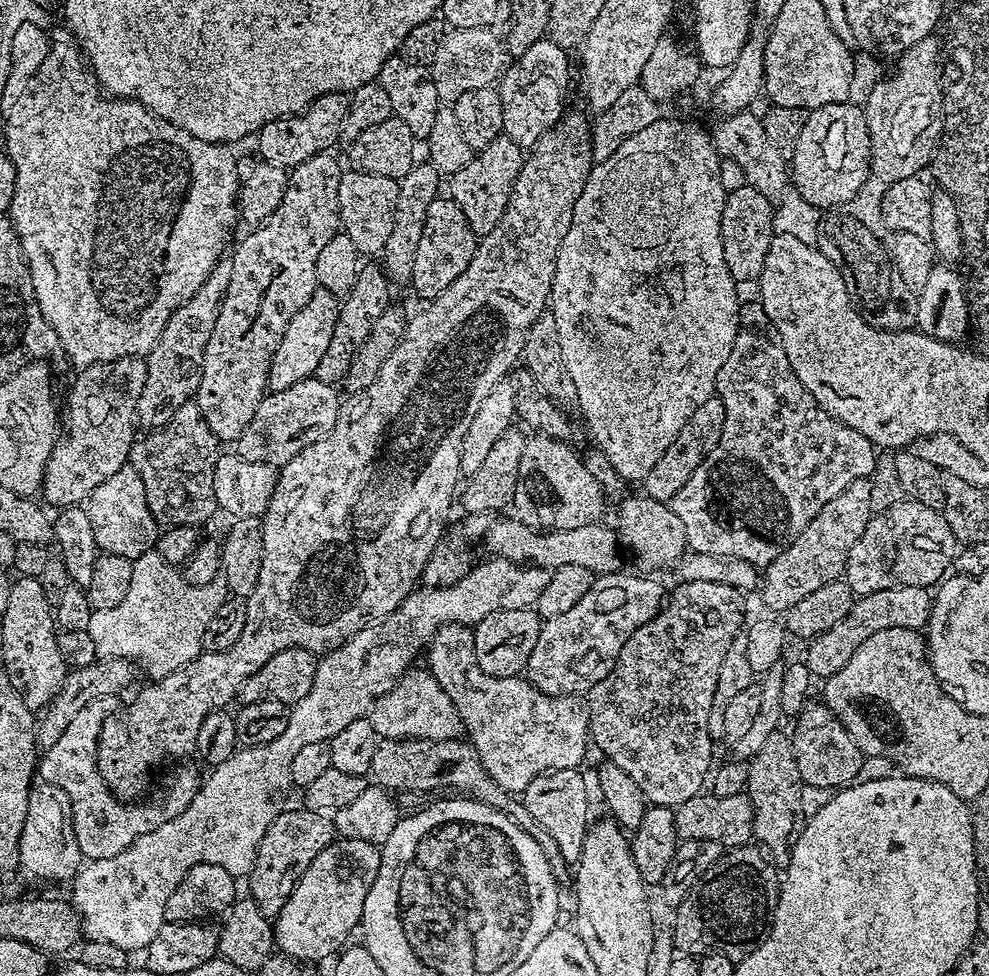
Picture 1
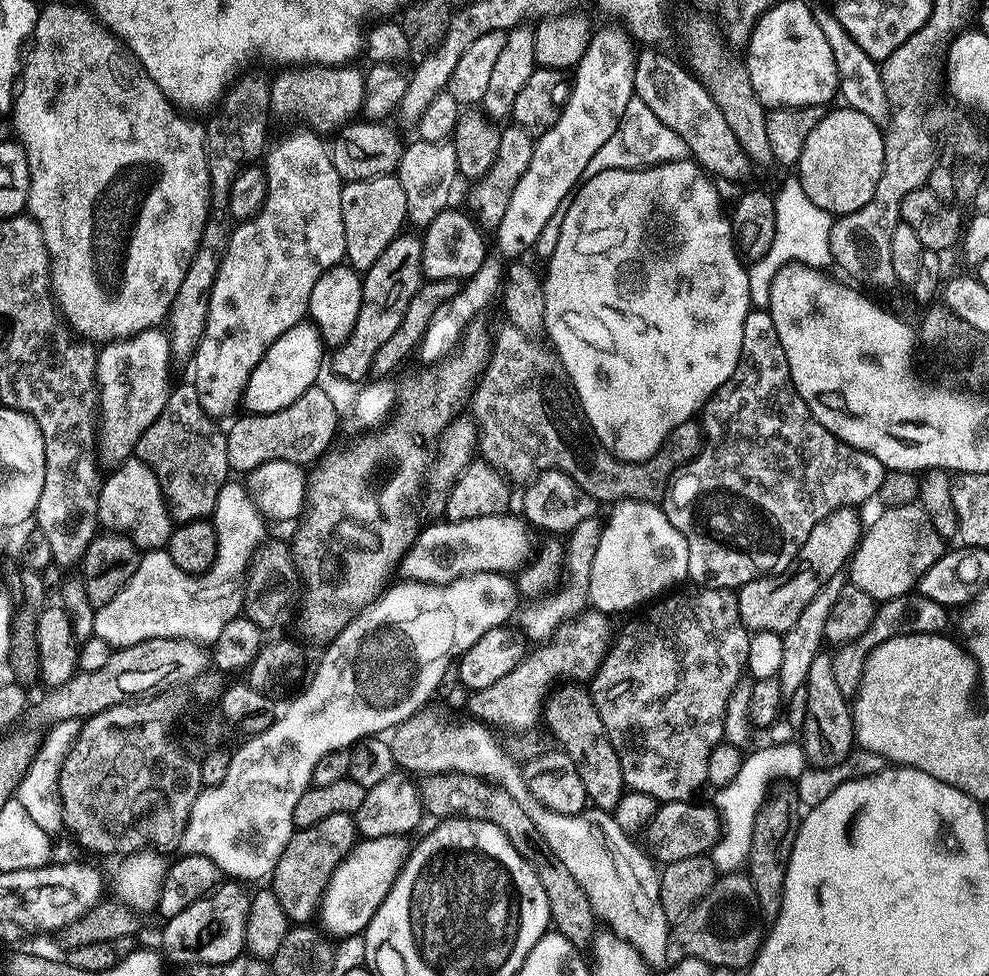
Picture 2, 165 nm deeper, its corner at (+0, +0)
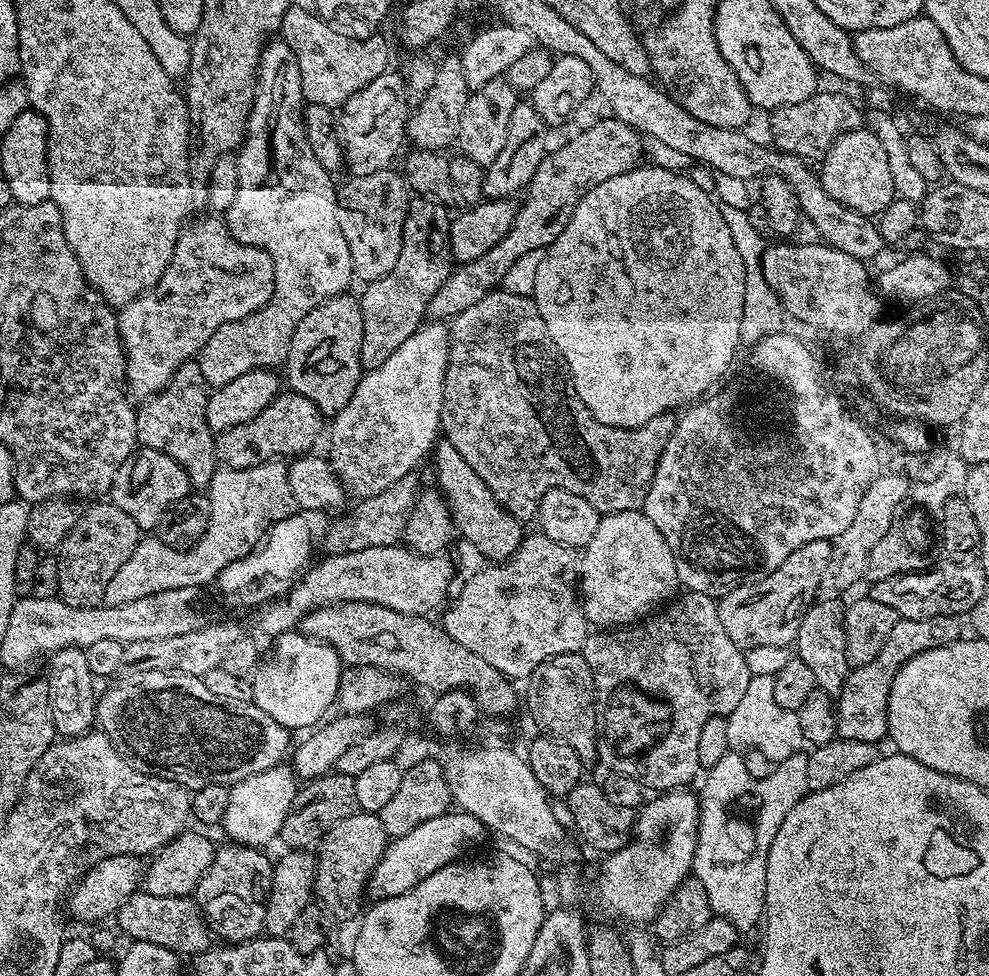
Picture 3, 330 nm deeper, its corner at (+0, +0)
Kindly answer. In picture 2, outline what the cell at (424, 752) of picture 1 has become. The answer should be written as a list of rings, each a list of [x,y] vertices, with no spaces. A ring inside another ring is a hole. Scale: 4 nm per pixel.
[[[444,772],[434,776],[423,777],[419,781],[420,797],[424,802],[424,811],[429,817],[463,818],[490,822],[510,838],[510,846],[526,858],[526,862],[538,874],[538,882],[542,882],[542,890],[546,890],[546,902],[550,906],[550,924],[555,931],[560,932],[573,946],[584,950],[589,947],[598,935],[598,917],[590,906],[590,898],[586,898],[586,890],[578,886],[578,881],[570,874],[570,869],[558,859],[558,854],[550,850],[550,842],[538,834],[538,826],[530,822],[530,814],[506,794],[496,784],[480,780],[470,774]]]

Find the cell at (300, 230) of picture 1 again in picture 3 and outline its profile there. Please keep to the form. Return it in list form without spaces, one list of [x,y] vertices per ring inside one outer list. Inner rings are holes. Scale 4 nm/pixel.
[[[269,39],[260,55],[260,66],[256,69],[256,95],[252,97],[244,143],[235,153],[238,162],[238,195],[226,213],[226,223],[229,234],[238,242],[253,250],[265,252],[270,258],[274,290],[266,306],[246,318],[218,326],[210,342],[204,344],[198,363],[202,378],[206,378],[212,390],[226,386],[226,382],[234,382],[234,378],[242,378],[242,374],[250,374],[250,370],[255,368],[279,369],[282,358],[287,357],[290,350],[290,338],[294,338],[298,322],[322,301],[347,293],[348,283],[354,280],[350,246],[346,246],[346,238],[342,238],[342,230],[338,226],[337,185],[332,184],[333,173],[327,172],[322,162],[314,158],[314,150],[310,150],[310,142],[301,123],[305,104],[302,74],[298,74],[294,50],[290,50],[290,46],[286,46],[282,39]]]

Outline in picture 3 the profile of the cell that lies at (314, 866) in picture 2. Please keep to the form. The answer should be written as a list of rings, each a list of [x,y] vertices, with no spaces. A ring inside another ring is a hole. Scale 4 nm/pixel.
[[[359,810],[350,814],[350,818],[342,818],[342,822],[334,822],[334,826],[330,826],[328,833],[320,839],[315,853],[316,877],[312,879],[314,896],[337,921],[361,915],[369,880],[389,843],[390,837],[379,815]]]

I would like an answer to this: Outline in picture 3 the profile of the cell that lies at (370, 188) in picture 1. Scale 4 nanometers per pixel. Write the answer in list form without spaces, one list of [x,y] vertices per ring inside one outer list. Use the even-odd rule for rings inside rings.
[[[385,170],[365,176],[352,176],[344,185],[341,183],[336,189],[338,226],[342,230],[342,238],[346,238],[346,246],[350,246],[352,275],[357,281],[377,280],[390,274],[390,270],[394,270],[394,262],[398,262],[398,254],[402,250],[402,230],[410,203],[410,189],[405,177],[399,171],[397,171],[398,173],[392,171]]]

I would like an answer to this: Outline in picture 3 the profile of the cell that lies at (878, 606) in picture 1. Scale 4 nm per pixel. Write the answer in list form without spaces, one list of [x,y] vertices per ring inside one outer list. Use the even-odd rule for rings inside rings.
[[[935,616],[934,618],[901,619],[890,630],[890,638],[878,650],[878,654],[866,666],[851,669],[842,686],[840,695],[835,697],[838,726],[836,735],[842,740],[854,742],[881,743],[888,735],[888,703],[890,702],[890,686],[894,686],[894,678],[898,670],[914,654],[922,654],[931,648],[946,646],[950,642],[961,639],[961,621],[955,616]]]

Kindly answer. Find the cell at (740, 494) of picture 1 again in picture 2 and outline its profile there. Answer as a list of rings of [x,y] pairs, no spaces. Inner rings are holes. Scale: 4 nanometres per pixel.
[[[767,310],[749,311],[746,322],[742,326],[742,350],[740,351],[740,361],[730,374],[730,378],[721,388],[714,393],[702,409],[702,430],[712,430],[703,432],[704,444],[700,447],[699,454],[684,465],[679,472],[672,478],[671,485],[662,501],[662,507],[670,522],[674,524],[674,529],[681,532],[682,537],[686,538],[686,546],[689,547],[689,570],[687,579],[693,585],[705,588],[730,588],[739,590],[742,585],[749,584],[751,580],[759,580],[761,576],[774,576],[777,572],[785,572],[790,566],[790,562],[798,554],[800,544],[810,538],[810,530],[822,518],[834,514],[834,510],[839,508],[856,508],[864,504],[868,499],[875,497],[879,488],[882,486],[886,469],[878,458],[866,454],[862,450],[852,448],[849,444],[843,444],[837,440],[822,422],[818,422],[802,402],[802,398],[796,392],[790,378],[790,366],[786,362],[786,350],[782,350],[782,342],[778,342],[778,330],[774,330],[772,315]],[[742,412],[742,432],[728,432],[730,426],[738,426],[734,420],[734,414]]]

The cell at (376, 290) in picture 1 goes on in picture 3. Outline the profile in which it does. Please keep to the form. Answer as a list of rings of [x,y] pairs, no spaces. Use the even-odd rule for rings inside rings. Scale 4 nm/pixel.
[[[413,199],[408,206],[406,222],[402,230],[402,250],[398,254],[398,262],[394,262],[394,270],[390,270],[390,274],[382,278],[367,281],[365,288],[368,289],[362,294],[359,293],[358,299],[362,310],[361,369],[367,370],[382,366],[382,362],[386,362],[386,358],[390,358],[390,354],[394,354],[394,350],[398,350],[398,346],[402,346],[402,342],[406,342],[406,338],[410,338],[410,334],[417,332],[421,324],[425,323],[428,307],[434,294],[442,290],[442,282],[446,282],[446,278],[454,267],[448,251],[448,239],[452,225],[448,211],[445,205],[433,200]]]

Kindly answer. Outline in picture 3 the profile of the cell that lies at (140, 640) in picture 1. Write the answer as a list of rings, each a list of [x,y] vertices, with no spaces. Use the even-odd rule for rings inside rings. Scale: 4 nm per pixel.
[[[277,458],[275,460],[267,460],[258,466],[250,466],[249,468],[225,468],[223,466],[217,467],[214,478],[210,482],[210,486],[206,490],[206,494],[212,500],[212,521],[206,530],[206,534],[198,541],[192,548],[180,552],[176,548],[166,546],[158,538],[141,539],[140,545],[134,550],[134,554],[130,554],[130,558],[126,558],[126,562],[118,570],[118,574],[114,574],[114,578],[110,578],[110,586],[106,586],[106,594],[104,595],[104,604],[107,606],[122,606],[126,602],[135,602],[138,598],[146,598],[146,594],[158,594],[158,590],[174,590],[178,586],[200,586],[203,585],[203,580],[211,581],[213,578],[219,576],[222,570],[226,570],[232,562],[238,562],[242,558],[246,558],[256,549],[257,544],[264,539],[264,535],[270,530],[270,526],[274,526],[274,522],[282,522],[282,518],[286,518],[292,512],[297,511],[296,496],[291,492],[290,478],[288,477],[289,465],[283,459]]]

